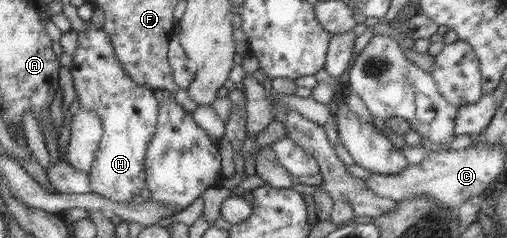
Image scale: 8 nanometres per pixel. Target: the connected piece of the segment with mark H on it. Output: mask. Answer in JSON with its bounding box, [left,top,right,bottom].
[69,20,158,204]

